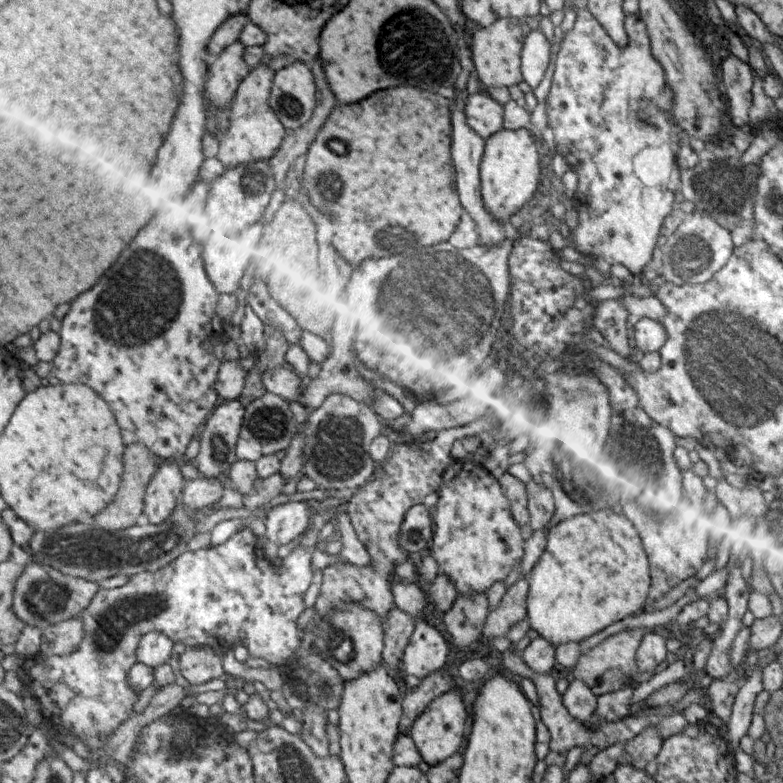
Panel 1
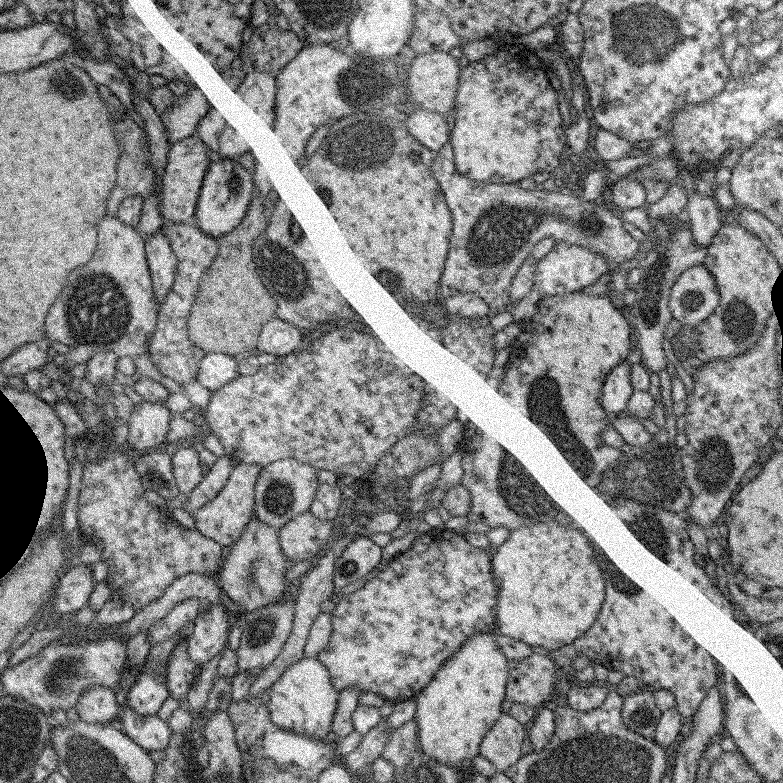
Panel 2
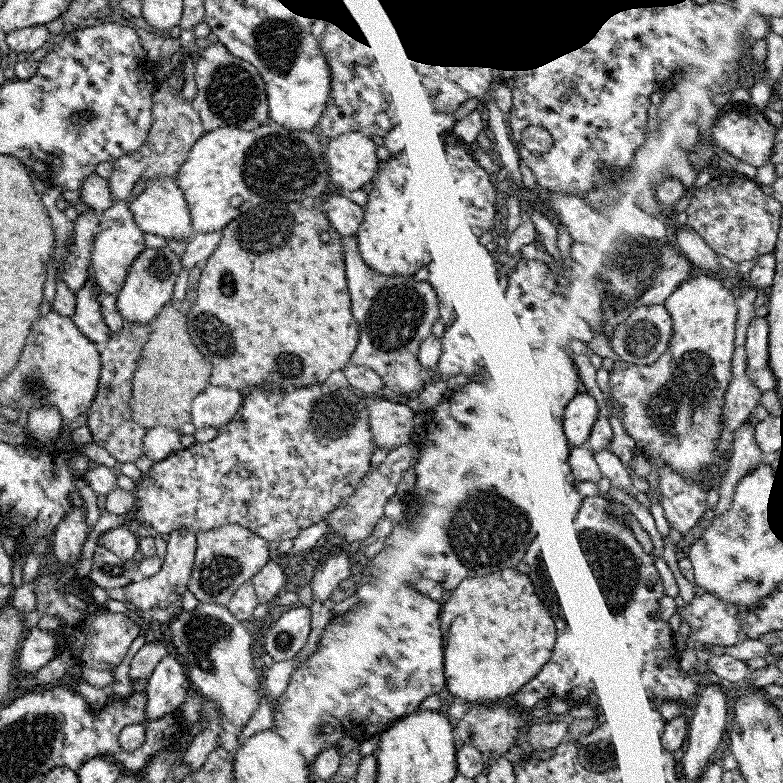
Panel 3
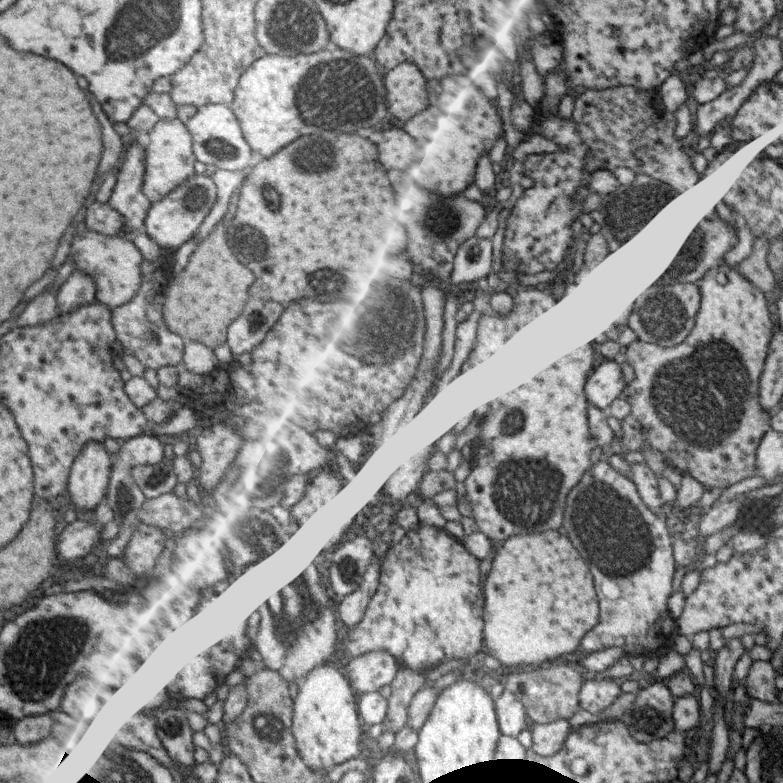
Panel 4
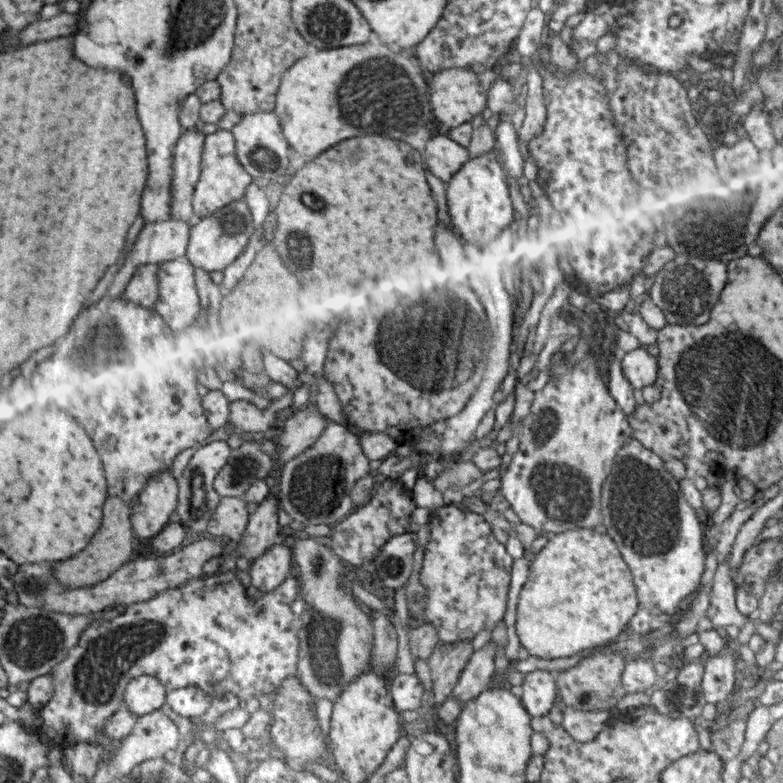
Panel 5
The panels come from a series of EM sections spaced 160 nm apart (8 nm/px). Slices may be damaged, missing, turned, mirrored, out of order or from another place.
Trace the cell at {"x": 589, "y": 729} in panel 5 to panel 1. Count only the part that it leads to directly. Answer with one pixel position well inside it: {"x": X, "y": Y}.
{"x": 580, "y": 703}

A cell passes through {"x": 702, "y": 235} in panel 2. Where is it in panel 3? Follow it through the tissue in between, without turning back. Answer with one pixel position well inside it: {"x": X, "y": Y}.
{"x": 585, "y": 227}

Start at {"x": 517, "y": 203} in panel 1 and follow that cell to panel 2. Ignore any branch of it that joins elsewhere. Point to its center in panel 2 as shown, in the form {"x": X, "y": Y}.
{"x": 506, "y": 129}

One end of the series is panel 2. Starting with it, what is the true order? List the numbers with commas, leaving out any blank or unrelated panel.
2, 3, 4, 5, 1

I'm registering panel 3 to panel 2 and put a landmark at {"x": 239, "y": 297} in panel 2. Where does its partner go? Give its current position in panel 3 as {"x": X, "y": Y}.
{"x": 167, "y": 368}

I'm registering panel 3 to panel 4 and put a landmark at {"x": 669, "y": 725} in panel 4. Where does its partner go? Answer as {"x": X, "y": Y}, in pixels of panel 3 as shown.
{"x": 669, "y": 740}

